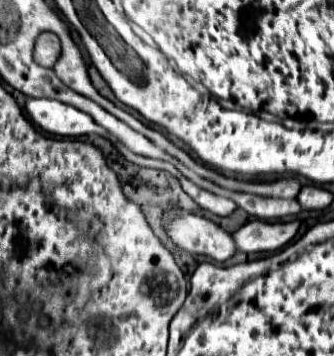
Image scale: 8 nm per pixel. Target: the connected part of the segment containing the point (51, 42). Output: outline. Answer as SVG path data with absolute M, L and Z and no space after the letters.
M42 33L36 39L36 49L34 49L34 59L42 67L52 67L60 57L60 39L54 33Z

